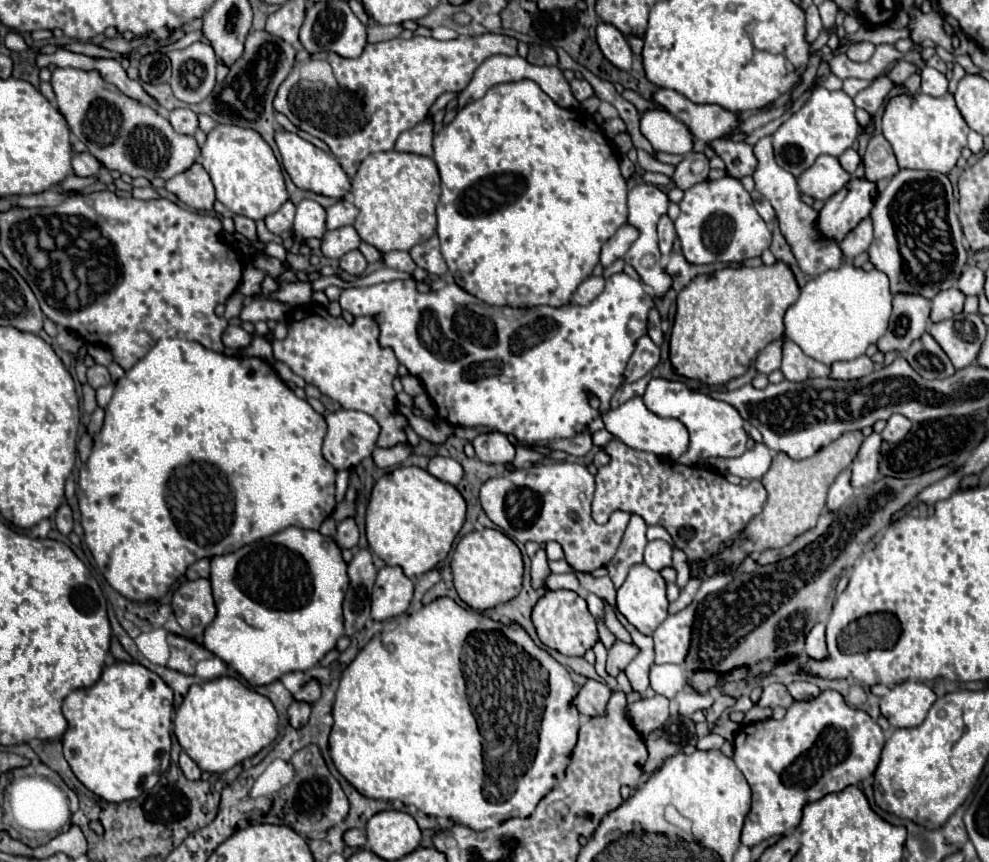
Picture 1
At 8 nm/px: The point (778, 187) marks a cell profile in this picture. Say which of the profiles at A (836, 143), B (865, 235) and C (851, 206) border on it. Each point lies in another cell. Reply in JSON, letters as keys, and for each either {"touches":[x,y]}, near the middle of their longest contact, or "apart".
{"A":{"touches":[776,159]},"B":{"touches":[841,250]},"C":{"touches":[820,228]}}

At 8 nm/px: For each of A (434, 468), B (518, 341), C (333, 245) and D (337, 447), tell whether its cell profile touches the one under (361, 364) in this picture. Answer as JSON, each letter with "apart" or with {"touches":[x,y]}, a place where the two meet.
{"A":"apart","B":{"touches":[378,335]},"C":"apart","D":{"touches":[371,417]}}

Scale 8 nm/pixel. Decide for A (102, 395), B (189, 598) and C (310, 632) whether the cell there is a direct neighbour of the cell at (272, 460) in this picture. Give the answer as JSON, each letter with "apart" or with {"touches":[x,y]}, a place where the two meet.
{"A":{"touches":[111,396]},"B":{"touches":[177,583]},"C":{"touches":[264,537]}}

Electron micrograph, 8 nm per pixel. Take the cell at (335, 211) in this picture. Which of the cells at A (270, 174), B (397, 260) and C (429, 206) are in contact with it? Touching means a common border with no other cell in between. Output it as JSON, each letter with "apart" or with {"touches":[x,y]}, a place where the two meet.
{"A":"apart","B":"apart","C":{"touches":[355,207]}}

